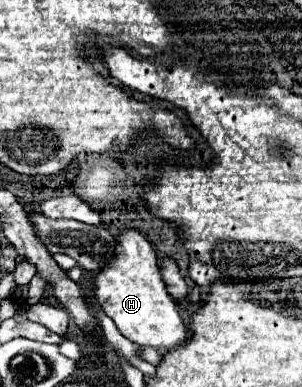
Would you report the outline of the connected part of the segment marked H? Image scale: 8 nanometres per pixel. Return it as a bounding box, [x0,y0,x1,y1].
[92,230,188,354]

